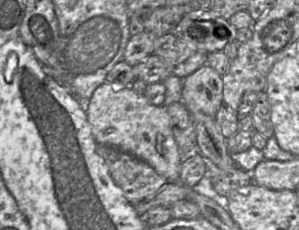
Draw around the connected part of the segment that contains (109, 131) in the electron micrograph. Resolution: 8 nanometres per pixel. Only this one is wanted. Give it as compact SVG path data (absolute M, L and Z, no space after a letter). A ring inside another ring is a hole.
M104 82L95 89L86 107L86 115L92 134L97 142L117 148L140 158L151 165L168 181L179 181L181 155L171 128L171 120L163 105L152 105L144 94L136 93L131 87L117 88Z

